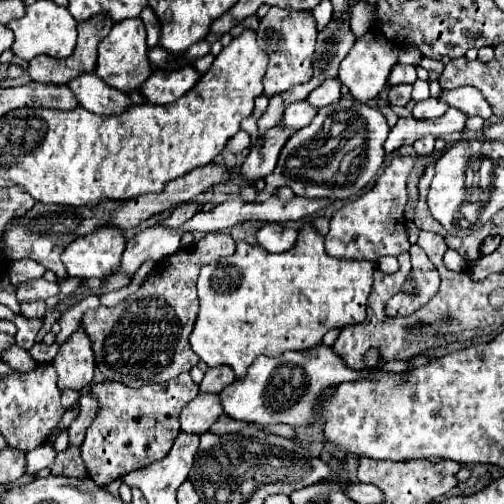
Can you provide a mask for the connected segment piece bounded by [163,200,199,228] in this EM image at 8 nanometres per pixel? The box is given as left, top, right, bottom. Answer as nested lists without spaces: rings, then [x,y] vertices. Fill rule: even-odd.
[[[197,200],[187,202],[187,204],[181,204],[181,206],[177,206],[177,208],[173,210],[173,214],[171,214],[167,220],[163,220],[163,224],[169,226],[169,228],[179,228],[179,226],[183,226],[195,212],[199,212],[199,202],[197,202]]]

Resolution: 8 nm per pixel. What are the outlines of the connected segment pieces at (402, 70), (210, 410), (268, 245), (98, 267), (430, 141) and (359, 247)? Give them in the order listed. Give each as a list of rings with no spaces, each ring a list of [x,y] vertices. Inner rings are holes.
[[[397,64],[391,74],[389,74],[389,86],[399,86],[399,84],[415,84],[417,80],[417,72],[415,72],[415,66],[403,66],[403,64]]]
[[[197,394],[197,398],[191,400],[179,414],[181,432],[201,436],[221,414],[223,410],[219,406],[217,394]]]
[[[263,224],[257,232],[259,244],[269,252],[287,252],[297,242],[297,230],[281,224]]]
[[[99,228],[91,238],[81,236],[73,240],[61,254],[61,260],[69,276],[89,280],[107,278],[121,266],[121,254],[125,250],[125,238],[121,230]]]
[[[423,136],[423,138],[419,138],[415,144],[413,144],[413,148],[415,148],[415,152],[421,156],[429,156],[429,154],[433,154],[433,144],[435,144],[435,138],[427,138],[427,136]]]
[[[399,156],[383,170],[373,190],[359,200],[347,202],[331,218],[329,234],[325,236],[325,252],[333,258],[345,260],[369,260],[377,262],[383,256],[399,256],[409,252],[409,240],[405,234],[405,204],[407,204],[407,178],[413,168],[413,158]]]

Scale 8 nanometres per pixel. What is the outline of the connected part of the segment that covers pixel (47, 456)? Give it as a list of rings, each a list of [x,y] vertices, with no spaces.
[[[43,442],[43,444],[41,444],[41,446],[37,446],[35,450],[27,452],[27,464],[25,464],[25,474],[35,474],[35,472],[39,472],[41,468],[49,466],[49,464],[53,462],[55,454],[57,454],[57,452],[53,450],[53,446],[51,446],[49,442]]]

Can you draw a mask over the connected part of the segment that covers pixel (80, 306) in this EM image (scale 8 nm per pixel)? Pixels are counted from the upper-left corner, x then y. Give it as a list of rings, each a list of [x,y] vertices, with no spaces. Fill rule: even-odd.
[[[89,296],[80,303],[77,303],[71,309],[61,314],[58,323],[61,327],[61,338],[63,342],[78,328],[82,315],[89,308],[98,308],[101,305],[100,298],[97,296]]]

